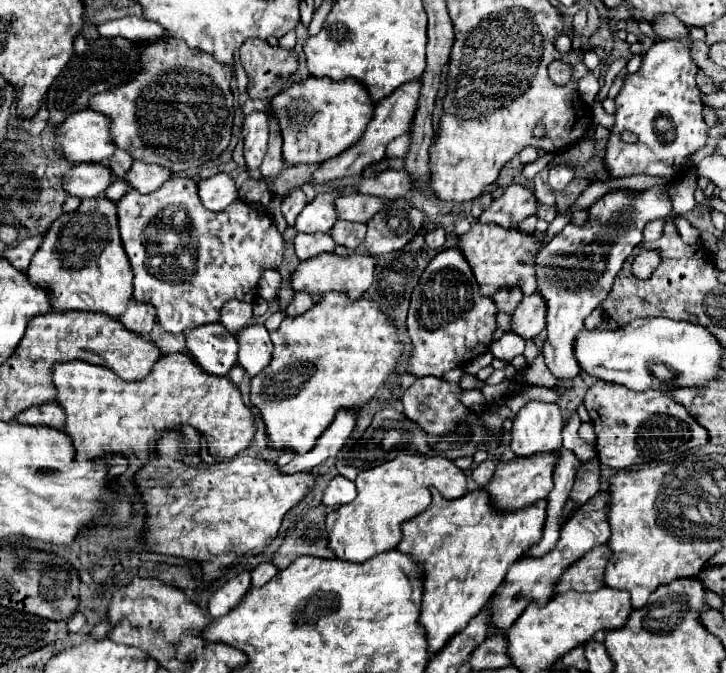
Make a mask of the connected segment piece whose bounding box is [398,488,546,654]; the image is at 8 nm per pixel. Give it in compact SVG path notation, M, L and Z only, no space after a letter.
M432 488L430 492L432 492L432 506L426 512L402 524L404 536L402 542L398 544L398 550L412 554L412 558L424 568L424 598L422 598L420 624L426 628L430 652L436 654L492 598L496 586L500 586L500 582L504 580L508 566L520 560L522 554L542 538L542 528L546 520L546 500L538 500L516 512L514 510L508 512L508 510L498 510L492 504L492 498L486 490L468 492L456 500L444 498L436 488Z

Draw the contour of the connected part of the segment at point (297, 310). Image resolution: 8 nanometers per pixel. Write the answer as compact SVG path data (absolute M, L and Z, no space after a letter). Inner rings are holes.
M300 292L300 294L296 294L294 300L288 304L286 316L300 316L300 314L308 312L312 306L314 306L314 296Z

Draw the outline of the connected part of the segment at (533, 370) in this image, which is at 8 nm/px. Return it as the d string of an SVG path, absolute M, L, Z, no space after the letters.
M542 352L536 356L532 366L528 366L524 372L518 372L514 376L514 380L524 384L524 386L548 386L548 388L554 388L558 384L556 376L546 368Z

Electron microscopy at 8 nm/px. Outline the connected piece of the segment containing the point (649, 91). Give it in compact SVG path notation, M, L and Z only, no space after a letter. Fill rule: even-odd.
M680 38L680 40L656 40L650 50L642 56L642 66L634 74L626 74L620 94L614 98L616 102L616 124L608 138L606 148L606 166L612 176L632 176L632 174L650 174L650 176L664 176L664 178L676 178L676 174L682 172L688 156L692 156L696 150L700 150L708 140L708 126L702 118L704 104L700 100L700 88L696 86L696 74L698 66L692 60L692 38ZM630 130L636 134L634 144L626 144L620 140L620 132Z

